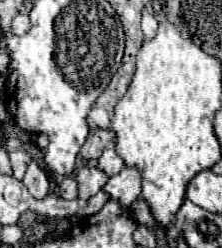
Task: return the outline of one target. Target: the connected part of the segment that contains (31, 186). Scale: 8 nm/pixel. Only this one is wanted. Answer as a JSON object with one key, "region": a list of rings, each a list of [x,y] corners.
{"region":[[[32,161],[32,163],[28,165],[26,177],[24,177],[24,185],[28,187],[28,191],[30,191],[30,195],[32,195],[34,199],[44,199],[44,197],[48,195],[48,187],[50,187],[48,177],[46,177],[46,173],[38,167],[36,161]]]}

